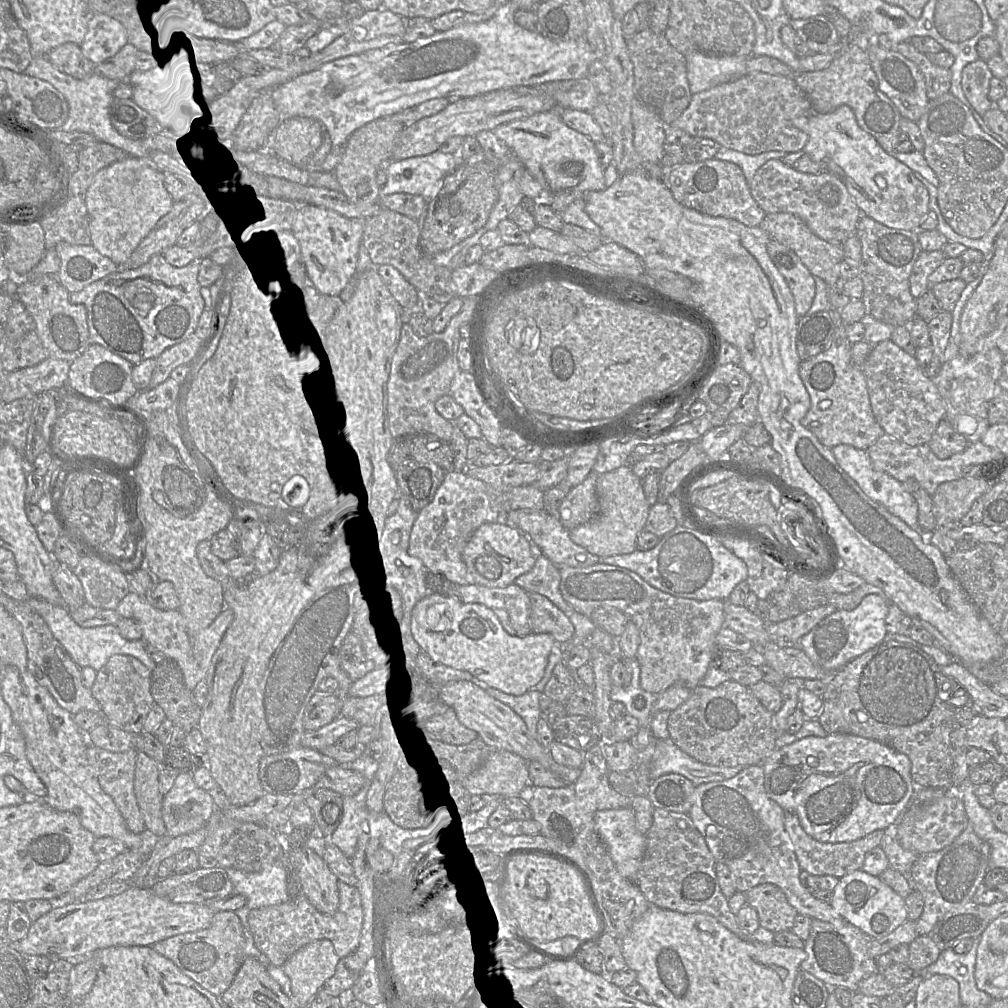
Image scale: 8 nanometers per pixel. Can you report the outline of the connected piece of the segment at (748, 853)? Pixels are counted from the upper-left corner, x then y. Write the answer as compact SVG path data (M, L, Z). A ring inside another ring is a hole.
M751 765L727 780L697 785L688 815L704 837L716 862L724 863L729 868L736 891L745 893L759 884L771 883L784 892L799 914L834 925L844 924L846 920L835 912L831 904L816 899L801 885L799 874L802 869L784 828L785 813L765 791L762 766ZM711 825L716 827L717 833L707 836L705 828L708 832Z

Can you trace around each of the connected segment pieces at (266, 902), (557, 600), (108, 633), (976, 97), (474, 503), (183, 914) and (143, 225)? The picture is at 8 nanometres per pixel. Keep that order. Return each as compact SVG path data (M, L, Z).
M277 860L271 867L259 872L247 873L233 868L227 868L226 872L233 885L232 893L246 898L245 905L234 911L243 926L245 938L243 958L253 957L267 964L266 957L254 944L248 924L248 914L253 909L289 901L286 861Z
M542 553L536 554L533 568L517 577L514 583L527 592L536 592L547 597L568 616L574 612L572 606L563 598L560 591L561 575L559 567Z
M29 597L25 602L45 620L54 637L80 668L91 667L98 671L111 656L116 654L133 656L149 670L156 666L156 663L145 652L143 640L129 641L124 639L115 625L81 627L70 617L64 605L54 605L36 597Z
M980 58L968 63L962 72L963 92L981 116L985 115L994 104L989 98L992 77L987 62Z
M465 471L446 474L433 500L418 512L410 534L409 554L420 559L430 572L440 573L457 585L467 585L462 553L474 531L483 523L502 520L487 496L487 484Z
M129 886L124 892L93 901L78 901L53 907L48 913L32 922L28 934L19 941L18 950L26 955L43 955L52 962L66 959L77 963L99 949L115 946L152 946L164 939L208 928L215 913L206 904L173 903L157 896L150 888Z
M131 155L96 173L87 189L85 202L92 246L103 256L110 258L116 265L121 265L129 259L160 218L170 212L174 203L165 187L163 172L159 171L150 160L142 160Z

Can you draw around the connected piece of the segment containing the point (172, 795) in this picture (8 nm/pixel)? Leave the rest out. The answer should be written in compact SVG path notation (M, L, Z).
M181 772L162 801L165 835L177 837L204 827L214 812L211 795L199 788L192 772Z

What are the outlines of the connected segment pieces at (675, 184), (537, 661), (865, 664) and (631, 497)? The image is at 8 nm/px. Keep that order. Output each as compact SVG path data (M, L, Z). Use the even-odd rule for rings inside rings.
M716 158L694 163L683 162L668 169L666 179L674 199L700 213L731 218L748 227L759 226L766 216L753 198L741 168L732 162Z
M429 593L420 601L415 617L415 631L424 650L437 663L467 671L490 687L514 696L525 694L541 681L555 644L554 637L549 633L512 636L505 631L497 615L487 606L463 603L460 598L445 597L437 593Z
M888 636L880 644L828 675L818 721L828 734L850 733L885 744L905 754L911 762L911 777L918 788L958 788L968 778L966 733L977 710L966 691L945 676L934 659L917 646Z
M622 465L599 475L596 495L599 501L598 513L589 521L570 529L571 540L599 558L632 553L637 549L637 538L645 528L651 507L645 497L641 478L630 465Z

